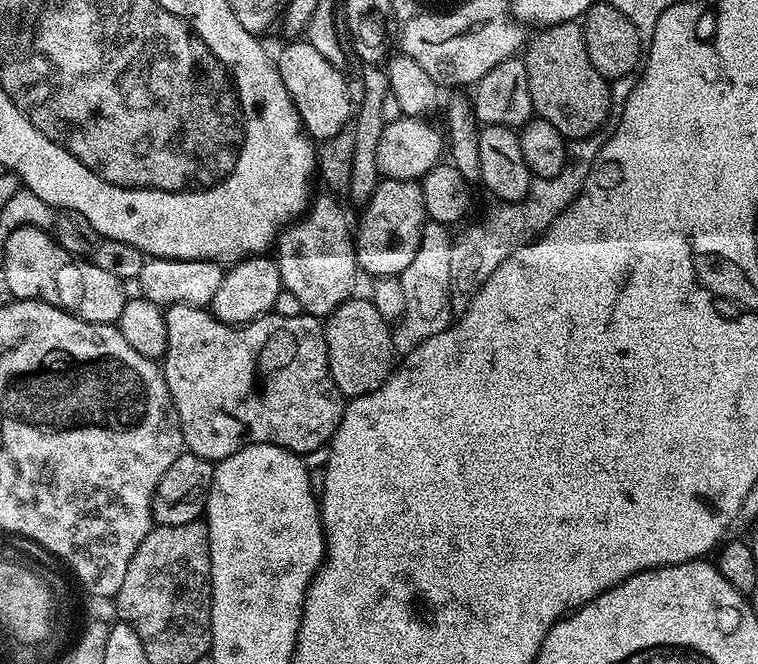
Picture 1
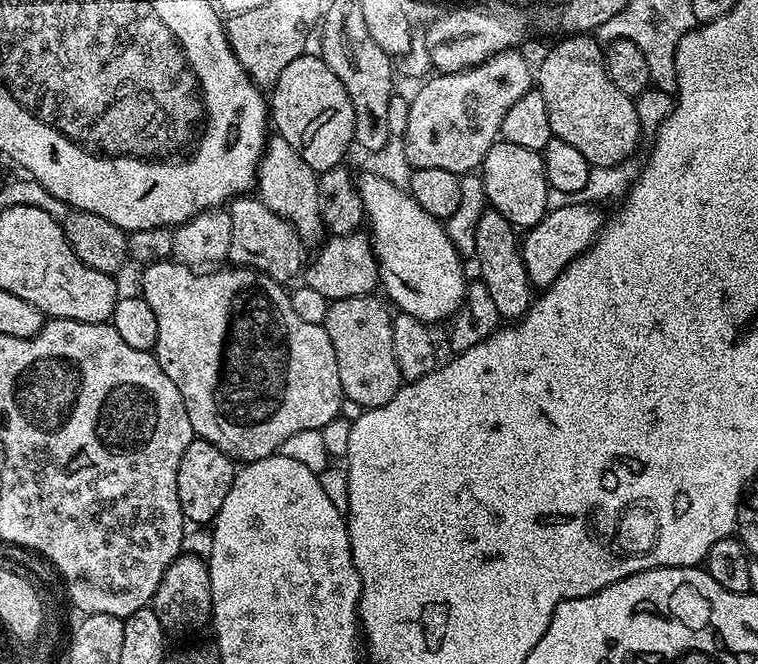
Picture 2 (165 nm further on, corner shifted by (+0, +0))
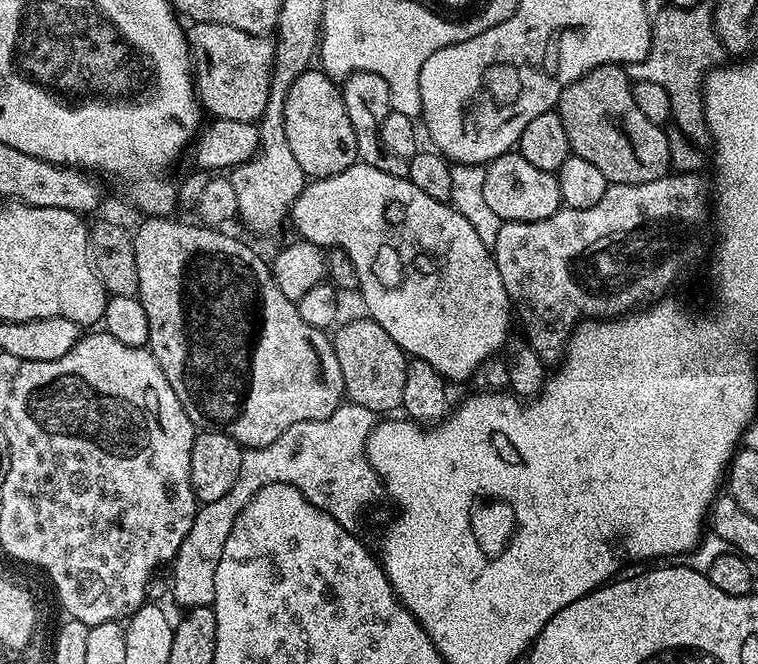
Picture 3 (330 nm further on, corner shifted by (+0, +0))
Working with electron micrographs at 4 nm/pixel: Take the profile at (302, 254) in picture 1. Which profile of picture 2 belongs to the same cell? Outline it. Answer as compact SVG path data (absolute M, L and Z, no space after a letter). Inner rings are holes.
M275 134L267 137L260 165L256 168L254 188L258 199L270 210L274 210L274 214L281 216L300 235L305 245L316 246L321 243L326 229L318 206L318 174L306 166L306 162L302 162L298 150L294 150L286 138Z

